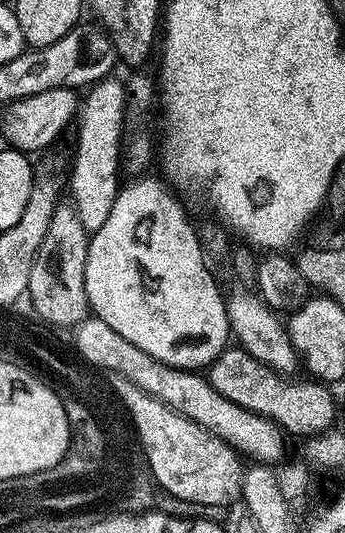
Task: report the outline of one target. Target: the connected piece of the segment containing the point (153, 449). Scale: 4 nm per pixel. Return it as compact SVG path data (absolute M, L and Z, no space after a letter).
M112 376L109 385L116 393L122 394L131 406L131 411L139 424L142 441L146 441L146 451L151 456L151 463L155 467L155 472L159 474L159 480L163 481L163 491L170 498L178 502L188 498L211 501L211 504L225 501L230 507L242 498L245 465L242 465L244 462L240 454L231 446L225 444L217 435L205 431L205 427L193 423L193 419L185 419L185 415L153 399L153 395L129 383L129 379Z

